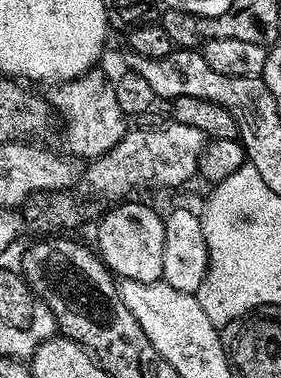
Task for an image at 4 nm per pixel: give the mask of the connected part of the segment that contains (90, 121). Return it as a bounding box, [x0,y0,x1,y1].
[47,70,127,158]

